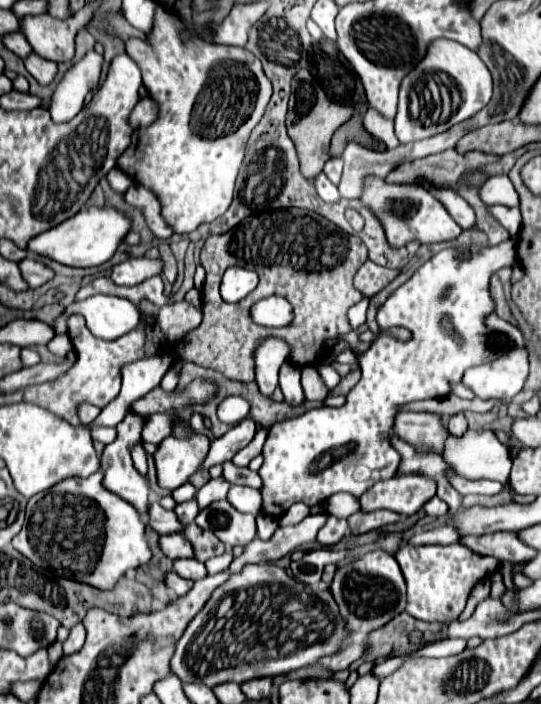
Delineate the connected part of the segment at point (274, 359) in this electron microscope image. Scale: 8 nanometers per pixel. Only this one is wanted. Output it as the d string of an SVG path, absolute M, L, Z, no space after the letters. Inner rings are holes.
M269 336L257 344L253 350L255 360L255 382L263 396L271 396L273 390L279 386L277 374L279 366L289 358L289 344L281 342L281 338Z

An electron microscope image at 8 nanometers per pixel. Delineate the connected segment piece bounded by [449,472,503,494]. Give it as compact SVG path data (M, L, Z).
M457 472L449 474L449 482L453 482L453 488L461 494L497 494L501 492L501 484L493 480L467 480L461 478Z

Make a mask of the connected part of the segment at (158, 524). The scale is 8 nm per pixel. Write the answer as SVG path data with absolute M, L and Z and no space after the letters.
M151 502L149 506L149 522L147 522L157 534L173 534L173 532L181 532L183 526L179 522L179 518L175 516L175 512L165 510L159 502Z

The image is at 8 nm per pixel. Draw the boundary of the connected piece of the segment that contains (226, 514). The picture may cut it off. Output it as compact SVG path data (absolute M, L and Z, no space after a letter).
M217 500L199 512L197 526L211 530L225 546L247 546L255 536L255 516L237 512L227 500Z

